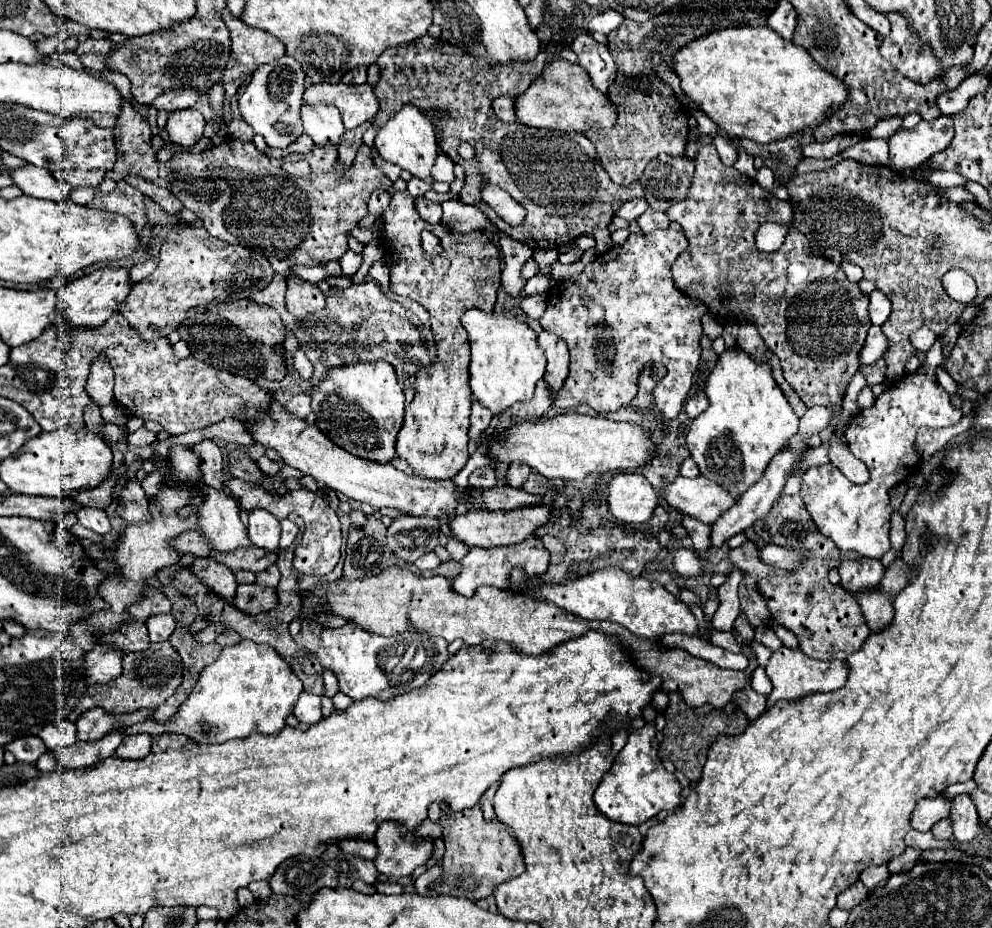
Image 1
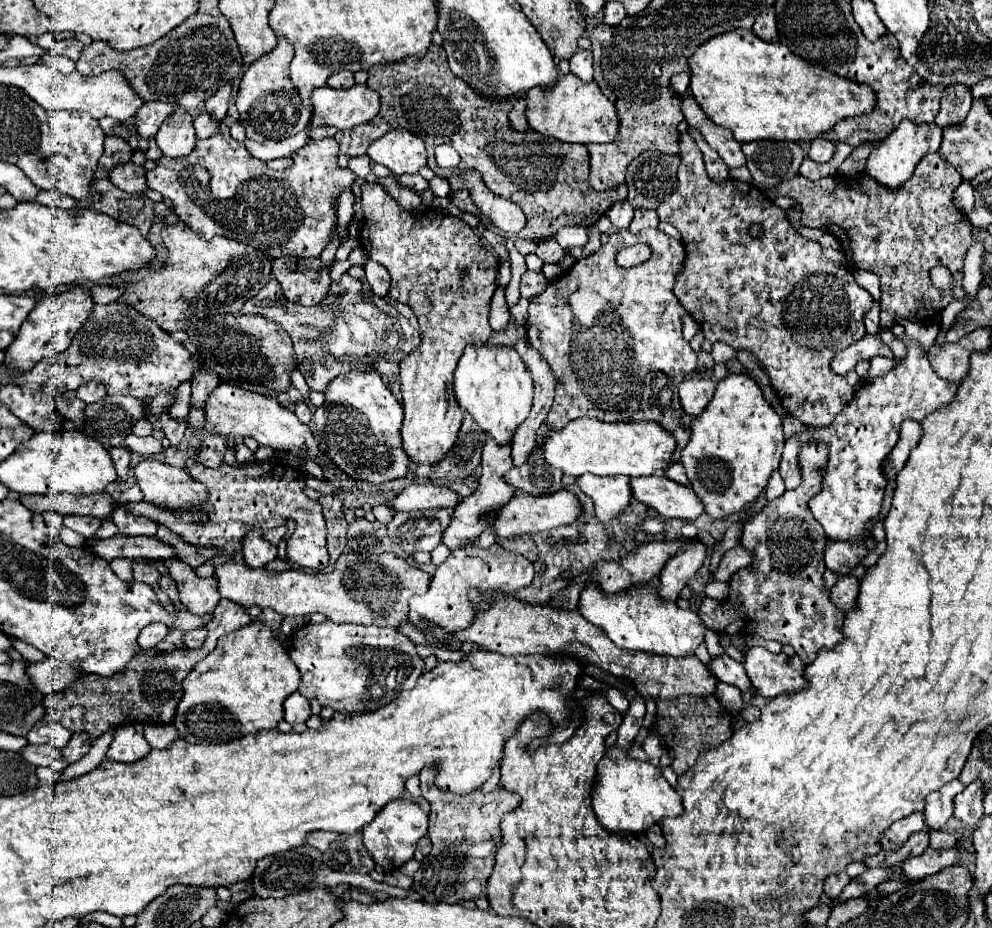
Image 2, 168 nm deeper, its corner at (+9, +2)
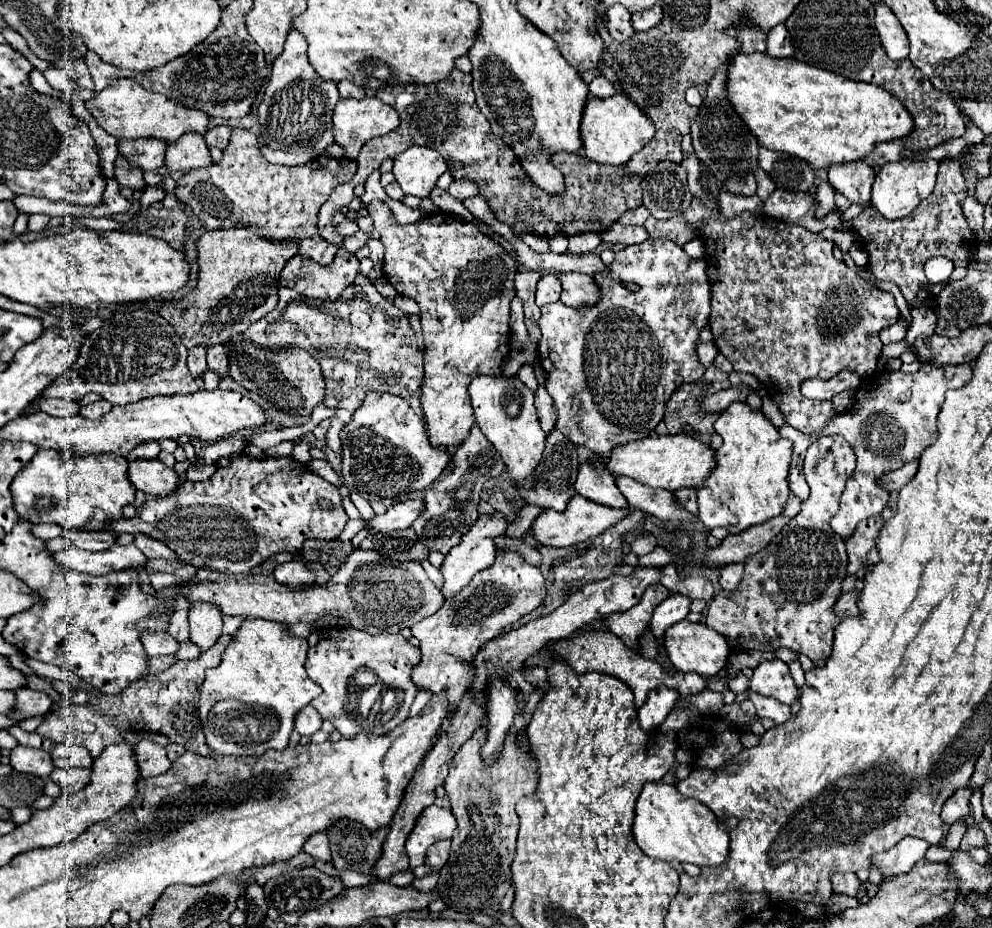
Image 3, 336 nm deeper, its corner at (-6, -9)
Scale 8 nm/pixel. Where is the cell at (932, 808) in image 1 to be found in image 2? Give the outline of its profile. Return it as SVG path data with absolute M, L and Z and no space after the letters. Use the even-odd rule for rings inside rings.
M921 812L917 814L911 814L909 818L903 818L901 822L895 822L893 826L889 826L881 838L879 838L879 844L885 852L895 852L901 848L901 844L907 842L907 838L915 832L919 832L921 828L925 826L925 818Z

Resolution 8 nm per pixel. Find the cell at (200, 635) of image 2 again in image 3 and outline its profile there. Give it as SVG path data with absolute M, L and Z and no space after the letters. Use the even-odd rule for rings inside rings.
M184 641L184 643L180 645L178 653L176 653L178 659L196 659L196 657L200 657L200 655L202 655L202 651L200 651L196 645L192 645L190 641Z

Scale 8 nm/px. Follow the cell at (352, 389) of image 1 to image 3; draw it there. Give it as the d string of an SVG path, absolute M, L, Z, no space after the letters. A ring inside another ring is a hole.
M370 391L354 411L352 421L340 431L342 439L342 481L360 493L376 497L402 497L426 489L450 463L446 451L434 451L428 443L422 419L410 405L390 393Z

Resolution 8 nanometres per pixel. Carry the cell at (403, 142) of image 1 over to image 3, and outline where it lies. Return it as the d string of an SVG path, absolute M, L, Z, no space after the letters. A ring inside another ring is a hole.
M412 145L394 157L394 177L406 195L428 197L438 177L448 169L444 157L430 147Z

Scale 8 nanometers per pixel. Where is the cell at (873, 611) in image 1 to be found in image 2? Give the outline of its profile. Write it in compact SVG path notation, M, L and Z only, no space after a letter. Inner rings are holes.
M839 576L837 584L829 590L829 600L843 612L853 610L855 600L857 600L857 590L859 590L859 580L855 576Z

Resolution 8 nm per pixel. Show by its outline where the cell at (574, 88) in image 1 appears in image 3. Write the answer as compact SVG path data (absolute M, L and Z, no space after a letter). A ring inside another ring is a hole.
M616 93L608 99L590 97L586 101L582 123L580 123L580 139L582 139L582 153L586 153L590 161L624 165L652 137L654 137L654 125L632 101L628 101L624 93Z

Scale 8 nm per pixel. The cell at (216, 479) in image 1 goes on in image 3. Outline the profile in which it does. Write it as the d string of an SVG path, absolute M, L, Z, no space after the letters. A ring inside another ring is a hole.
M224 345L208 347L208 367L212 371L216 371L220 375L220 379L224 379L228 375L228 355L226 355Z

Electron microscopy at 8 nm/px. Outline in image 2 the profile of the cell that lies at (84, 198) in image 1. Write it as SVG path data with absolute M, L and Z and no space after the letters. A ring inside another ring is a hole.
M41 190L33 202L37 204L43 204L43 206L51 206L51 208L73 208L77 200L73 198L67 198L63 194L57 194L57 192L47 192L47 190Z

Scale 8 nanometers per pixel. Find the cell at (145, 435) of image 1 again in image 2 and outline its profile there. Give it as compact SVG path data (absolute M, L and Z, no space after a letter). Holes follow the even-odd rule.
M129 434L125 438L125 446L129 446L133 452L141 454L141 456L155 456L155 454L161 454L163 452L163 446L159 440L155 440L153 436L147 436L147 438L139 438L135 434Z

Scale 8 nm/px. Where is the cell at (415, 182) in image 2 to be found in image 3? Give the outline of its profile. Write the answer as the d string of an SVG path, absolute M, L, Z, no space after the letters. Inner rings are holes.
M434 187L434 189L432 189L432 193L430 193L428 197L430 197L430 199L434 201L434 205L436 205L436 207L440 207L444 213L454 215L454 217L458 217L458 219L462 219L462 221L472 221L472 213L462 205L462 201L458 201L458 199L450 197L450 195L448 195L448 191Z

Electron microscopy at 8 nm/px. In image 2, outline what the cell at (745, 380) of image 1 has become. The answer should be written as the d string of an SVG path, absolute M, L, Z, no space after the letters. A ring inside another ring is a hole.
M729 374L725 380L721 380L705 412L693 420L691 440L681 454L681 462L685 466L691 488L703 502L705 514L709 518L721 520L753 504L763 494L763 488L767 486L771 472L777 470L781 462L783 442L785 438L783 438L783 428L781 428L781 416L763 398L759 386L749 376L743 376L743 374Z

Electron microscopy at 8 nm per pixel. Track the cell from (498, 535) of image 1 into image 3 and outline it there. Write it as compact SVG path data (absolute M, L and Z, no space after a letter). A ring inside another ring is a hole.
M574 495L572 501L568 503L566 511L556 513L552 509L542 511L534 523L532 523L532 535L540 545L550 545L550 547L568 547L568 545L576 545L580 541L588 541L596 535L600 535L602 531L606 531L608 527L616 525L620 519L624 519L630 513L630 509L612 509L612 507L604 507L604 505L596 505L594 501L588 501L586 497Z

